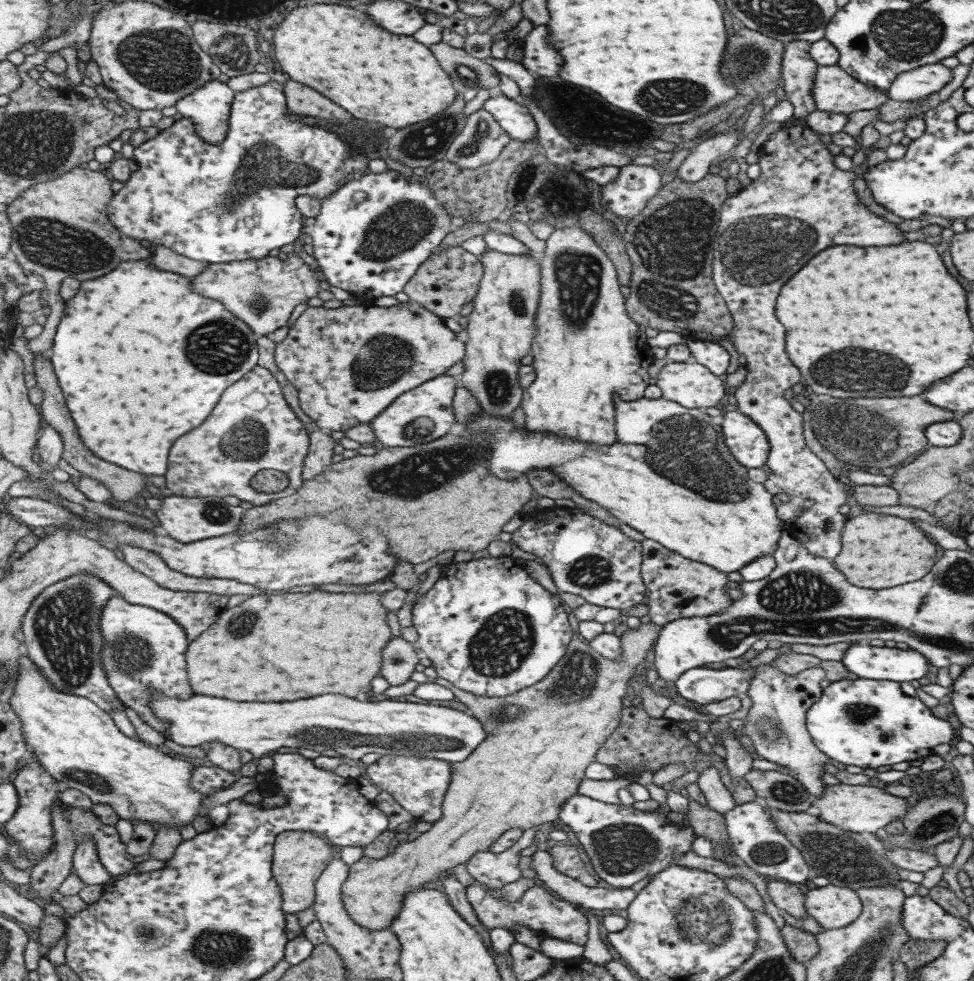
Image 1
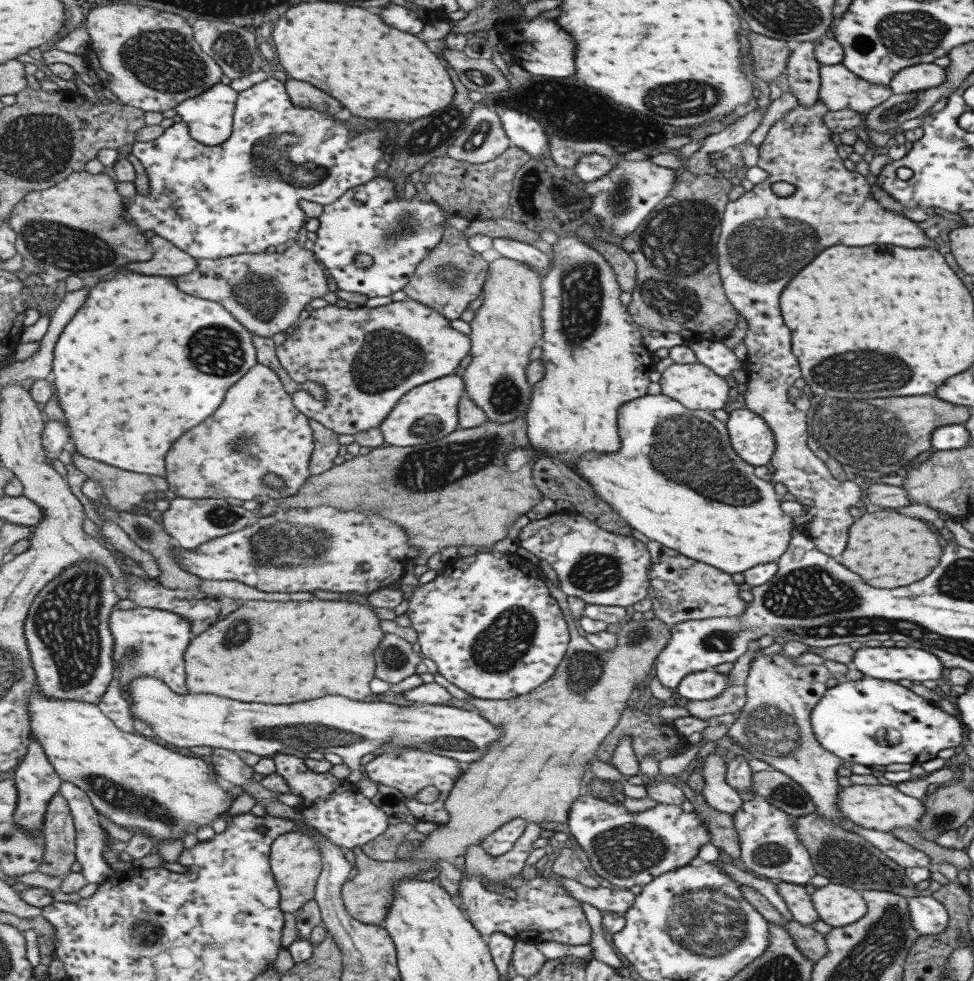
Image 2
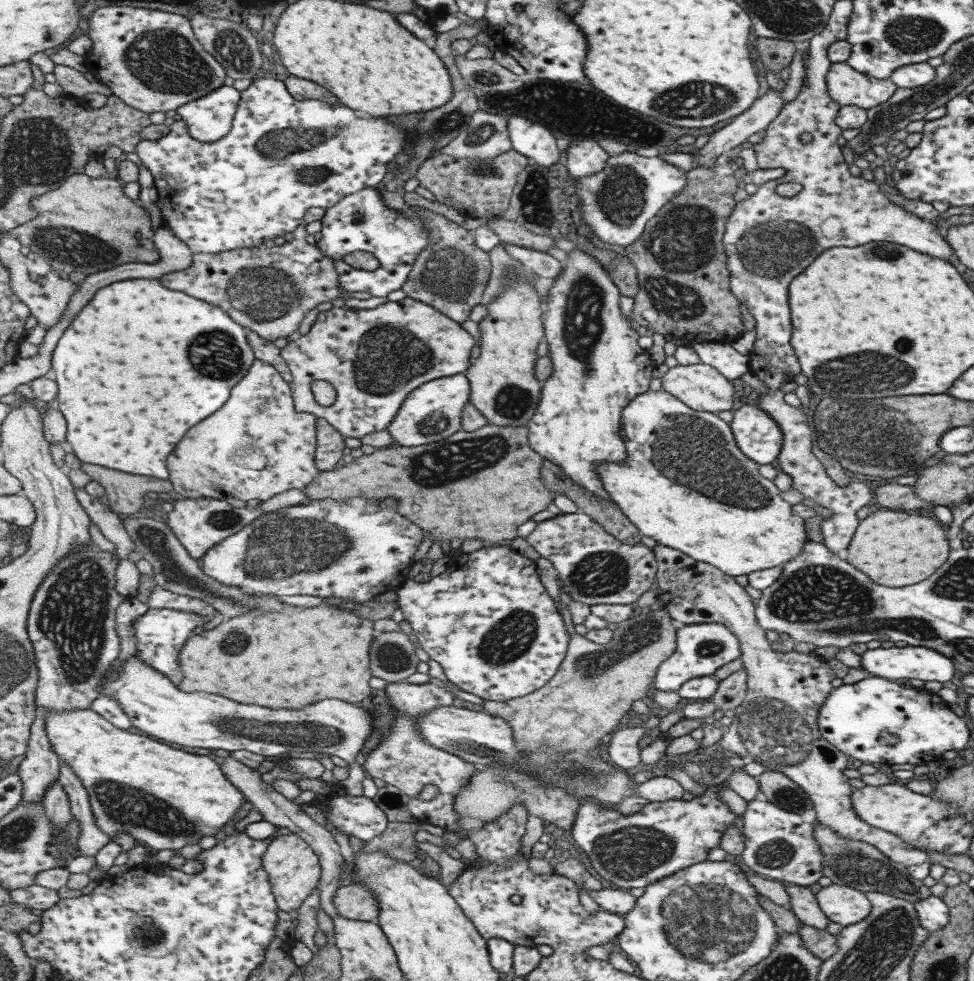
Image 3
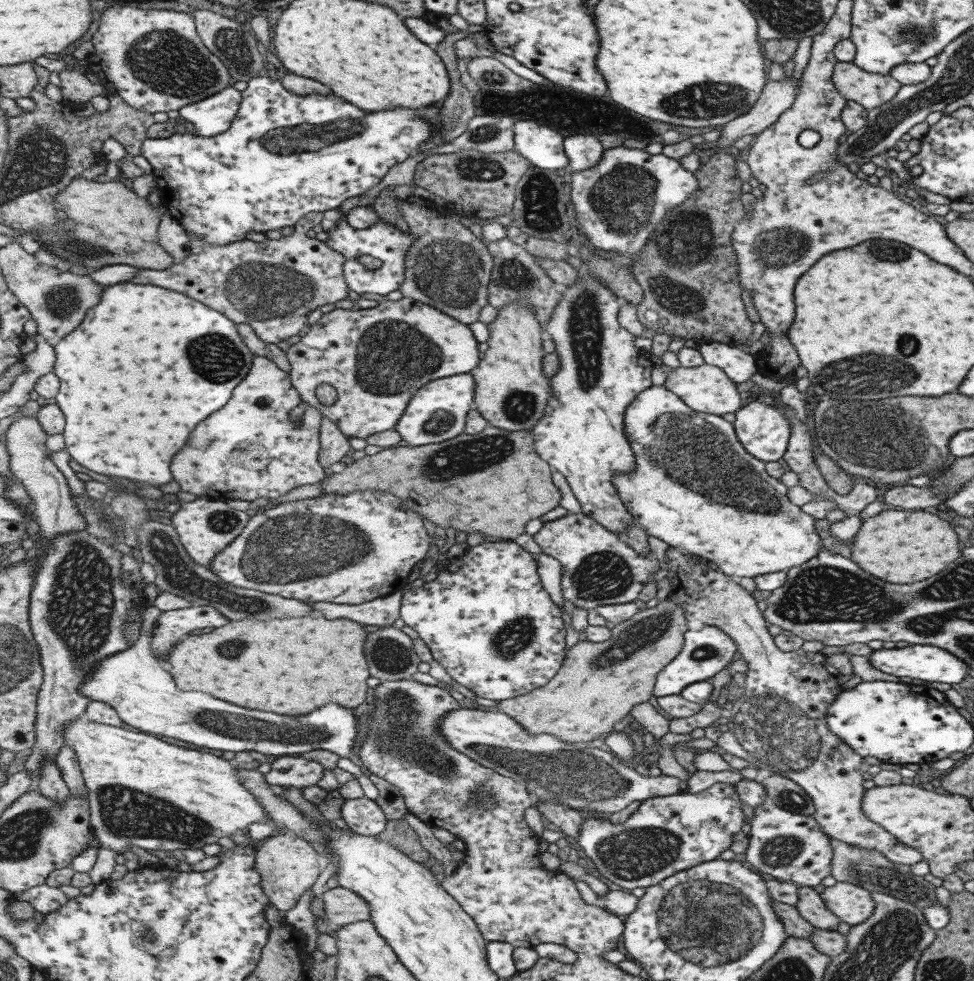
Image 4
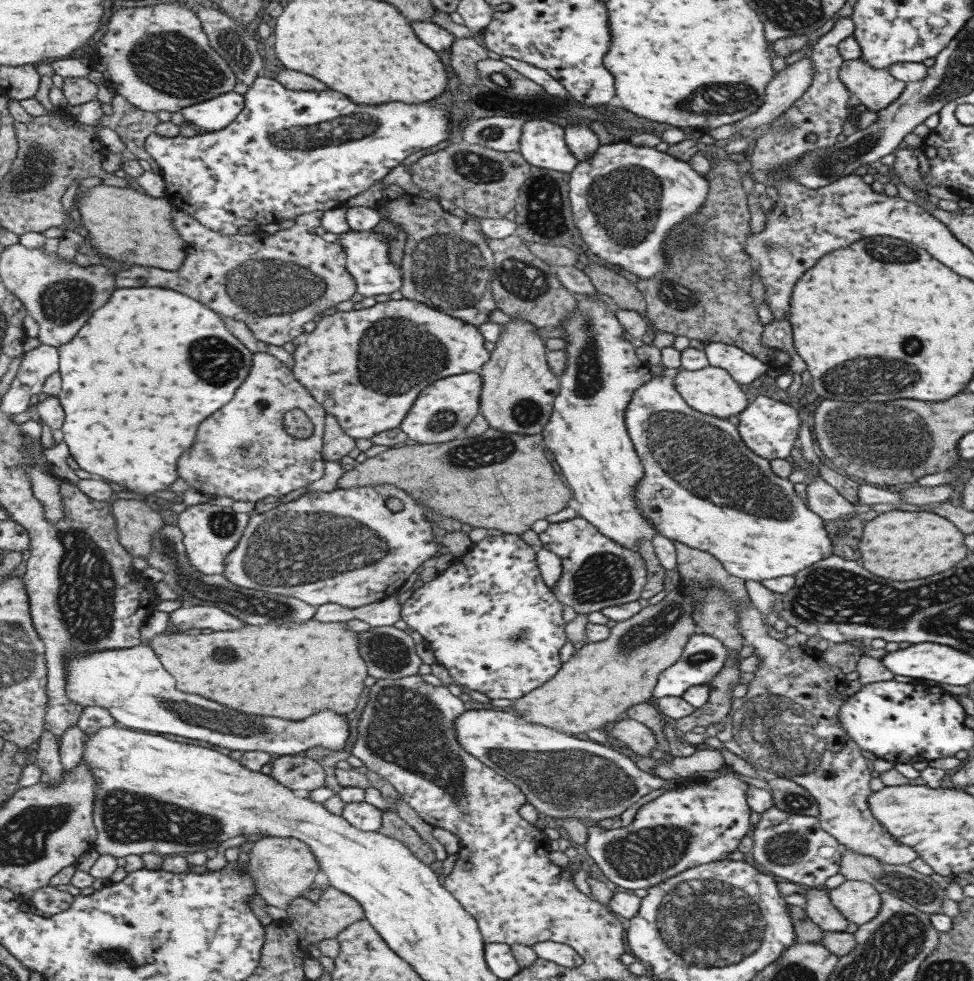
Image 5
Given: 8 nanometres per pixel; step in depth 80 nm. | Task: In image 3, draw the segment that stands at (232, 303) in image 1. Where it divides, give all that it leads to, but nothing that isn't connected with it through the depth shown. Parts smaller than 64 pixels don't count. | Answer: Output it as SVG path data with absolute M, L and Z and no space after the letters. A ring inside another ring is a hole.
M309 208L297 229L293 230L291 242L284 242L282 246L267 248L259 245L217 254L196 252L189 268L155 280L165 284L165 288L177 288L187 296L218 306L233 322L255 332L265 341L294 337L306 312L339 294L339 279L333 260L317 249L316 244L305 242L307 233L304 227L307 223L319 221L323 214L321 208Z

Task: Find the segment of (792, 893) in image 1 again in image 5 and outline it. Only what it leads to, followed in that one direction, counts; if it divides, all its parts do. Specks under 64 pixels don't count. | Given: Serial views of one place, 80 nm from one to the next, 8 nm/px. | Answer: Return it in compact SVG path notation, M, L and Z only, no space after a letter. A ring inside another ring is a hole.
M808 887L804 892L803 912L823 931L841 932L849 922L830 903L828 889Z

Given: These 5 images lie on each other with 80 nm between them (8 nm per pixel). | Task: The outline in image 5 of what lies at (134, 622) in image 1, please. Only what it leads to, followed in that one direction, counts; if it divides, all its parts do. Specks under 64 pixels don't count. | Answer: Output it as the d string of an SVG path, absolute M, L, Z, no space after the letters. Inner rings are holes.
M181 606L168 613L168 624L172 624L179 633L190 628L209 628L213 631L235 630L245 622L212 606Z

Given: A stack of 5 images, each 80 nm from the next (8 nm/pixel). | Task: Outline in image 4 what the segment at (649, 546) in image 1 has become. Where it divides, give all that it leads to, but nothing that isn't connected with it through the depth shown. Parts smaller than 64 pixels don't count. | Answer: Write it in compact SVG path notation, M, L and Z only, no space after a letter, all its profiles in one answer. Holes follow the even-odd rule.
M674 547L667 549L665 556L667 568L660 573L660 576L666 576L669 588L671 588L670 592L667 592L666 599L672 600L684 610L686 622L695 620L707 626L720 628L734 640L736 651L746 662L744 694L733 703L733 708L727 717L727 731L721 733L717 739L715 750L720 754L730 753L747 761L751 768L757 770L756 777L753 779L757 783L761 783L771 774L777 774L798 784L812 800L815 808L813 820L825 836L859 848L876 850L897 864L909 866L921 861L920 852L900 843L889 835L889 832L869 821L861 812L860 800L865 790L861 787L864 761L861 757L857 757L847 745L842 744L837 736L831 735L825 727L825 714L827 714L829 704L837 698L839 692L843 692L841 686L837 685L837 676L840 675L837 669L829 666L826 657L819 652L806 652L800 648L793 652L783 652L777 649L772 636L767 633L766 622L757 609L755 599L737 584L737 579L725 576L721 571L712 569L707 563L696 561Z

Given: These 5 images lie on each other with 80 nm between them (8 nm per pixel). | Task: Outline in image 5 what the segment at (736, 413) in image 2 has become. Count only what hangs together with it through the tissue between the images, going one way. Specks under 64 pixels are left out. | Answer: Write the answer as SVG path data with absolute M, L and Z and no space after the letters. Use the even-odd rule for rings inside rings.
M757 394L736 417L738 420L736 429L744 445L753 454L770 461L775 458L785 459L789 456L792 446L797 442L797 428L799 428L799 420L802 420L802 413L787 403Z

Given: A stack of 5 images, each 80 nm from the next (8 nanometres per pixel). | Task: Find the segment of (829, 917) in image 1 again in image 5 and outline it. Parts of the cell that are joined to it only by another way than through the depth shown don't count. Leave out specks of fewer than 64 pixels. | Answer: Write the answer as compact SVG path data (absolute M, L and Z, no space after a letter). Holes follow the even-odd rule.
M844 880L839 886L828 889L828 897L830 903L845 917L845 920L856 925L869 922L880 907L880 893L873 888L873 885L860 880Z

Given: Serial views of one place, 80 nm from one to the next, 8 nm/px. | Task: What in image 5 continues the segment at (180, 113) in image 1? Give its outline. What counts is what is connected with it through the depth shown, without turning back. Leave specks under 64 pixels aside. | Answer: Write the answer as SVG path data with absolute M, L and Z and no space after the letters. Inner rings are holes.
M231 90L212 99L180 108L185 122L199 126L203 132L215 132L225 128L243 108L242 95Z

